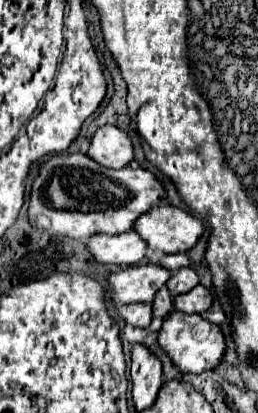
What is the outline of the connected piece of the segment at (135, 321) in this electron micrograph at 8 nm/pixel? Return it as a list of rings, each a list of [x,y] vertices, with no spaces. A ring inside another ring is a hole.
[[[125,304],[119,308],[119,314],[125,322],[137,326],[137,328],[149,328],[153,318],[153,304]]]

